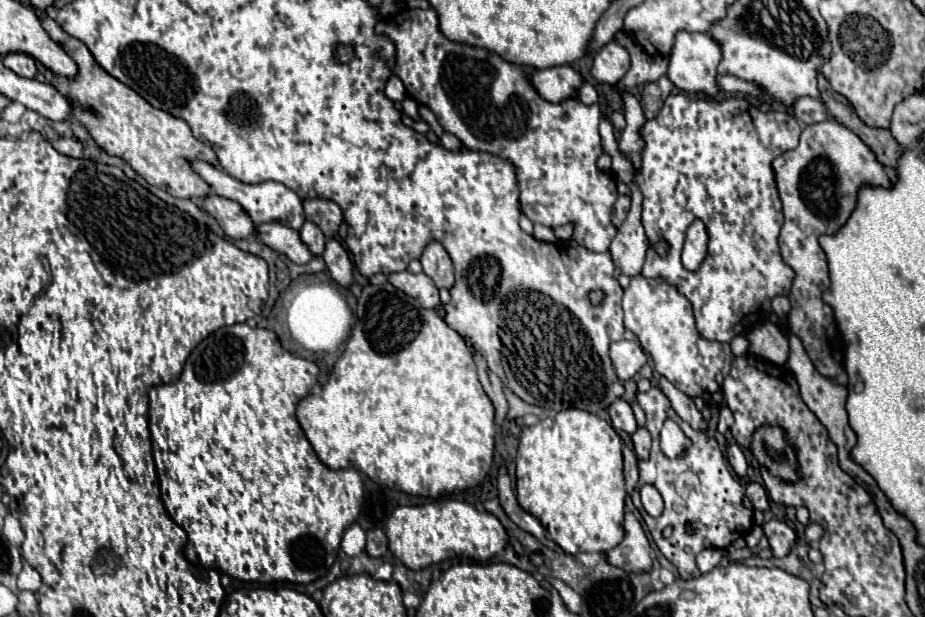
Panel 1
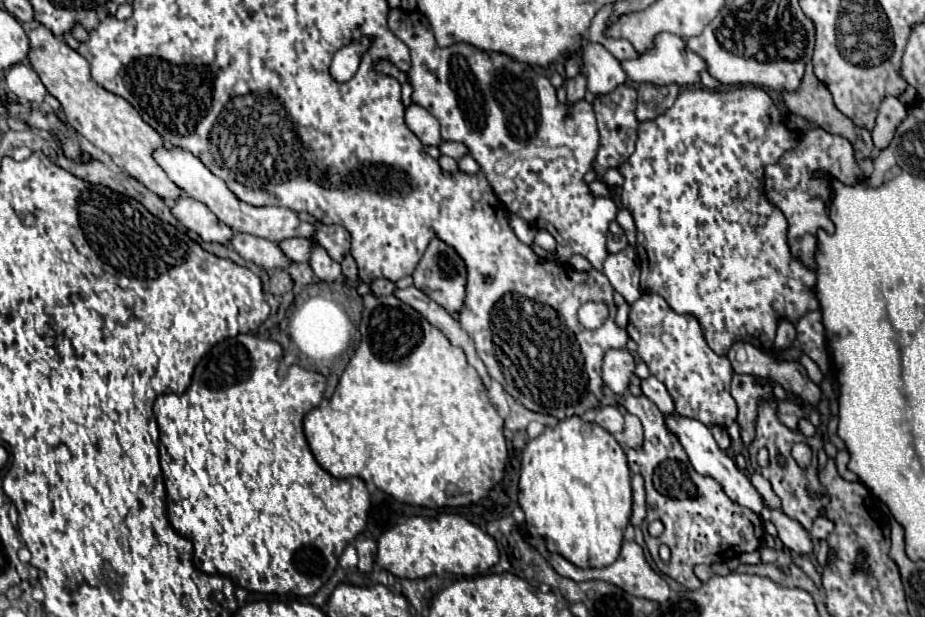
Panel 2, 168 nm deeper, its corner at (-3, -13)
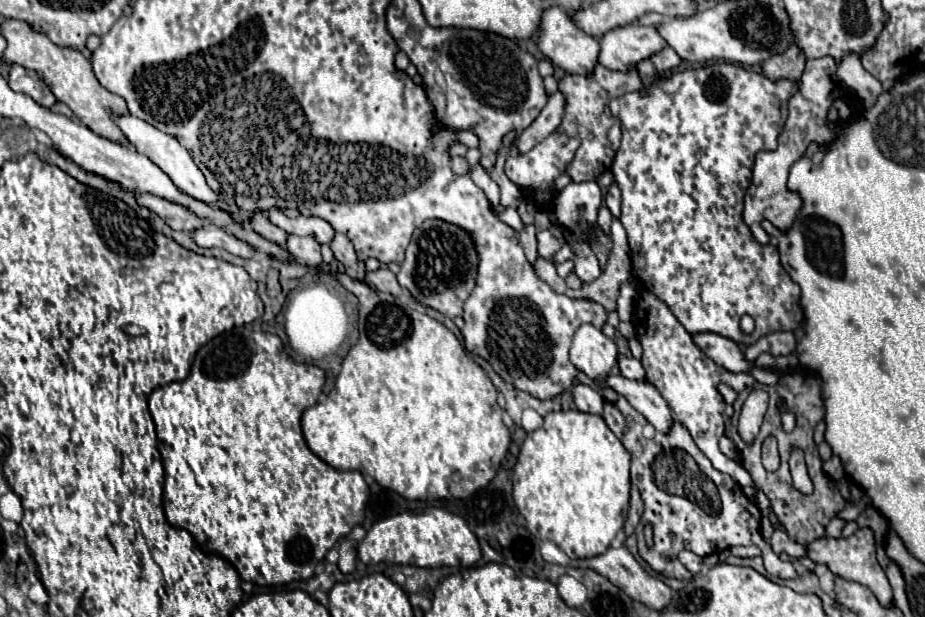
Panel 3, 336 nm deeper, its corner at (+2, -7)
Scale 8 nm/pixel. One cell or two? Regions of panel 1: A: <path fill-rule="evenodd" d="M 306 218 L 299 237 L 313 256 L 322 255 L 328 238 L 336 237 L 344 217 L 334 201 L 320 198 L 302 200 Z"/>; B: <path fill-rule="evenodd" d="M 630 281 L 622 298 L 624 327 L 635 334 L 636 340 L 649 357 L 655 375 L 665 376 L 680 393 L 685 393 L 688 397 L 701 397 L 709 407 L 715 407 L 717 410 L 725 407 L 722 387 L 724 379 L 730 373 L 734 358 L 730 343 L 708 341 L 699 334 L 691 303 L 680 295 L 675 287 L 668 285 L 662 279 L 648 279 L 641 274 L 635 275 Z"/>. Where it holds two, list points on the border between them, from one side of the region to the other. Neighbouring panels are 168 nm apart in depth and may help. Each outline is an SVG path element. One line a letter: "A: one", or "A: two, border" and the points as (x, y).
A: two, border (306, 220), (312, 222), (327, 238)
B: one

